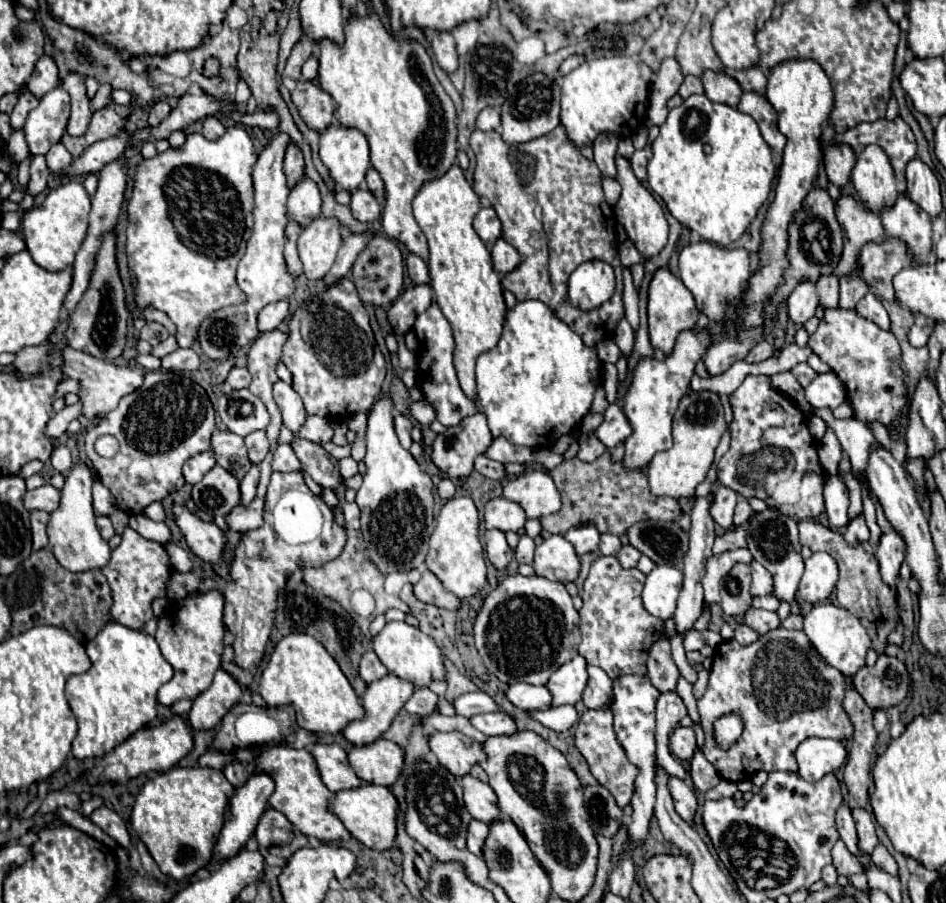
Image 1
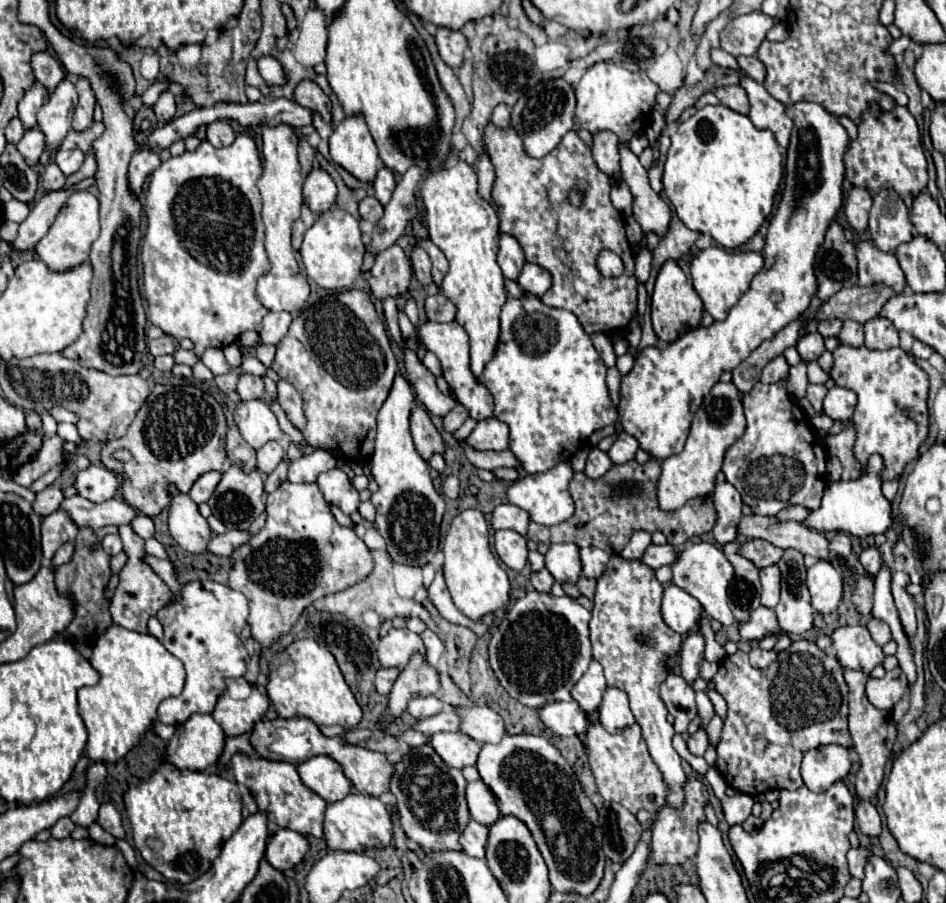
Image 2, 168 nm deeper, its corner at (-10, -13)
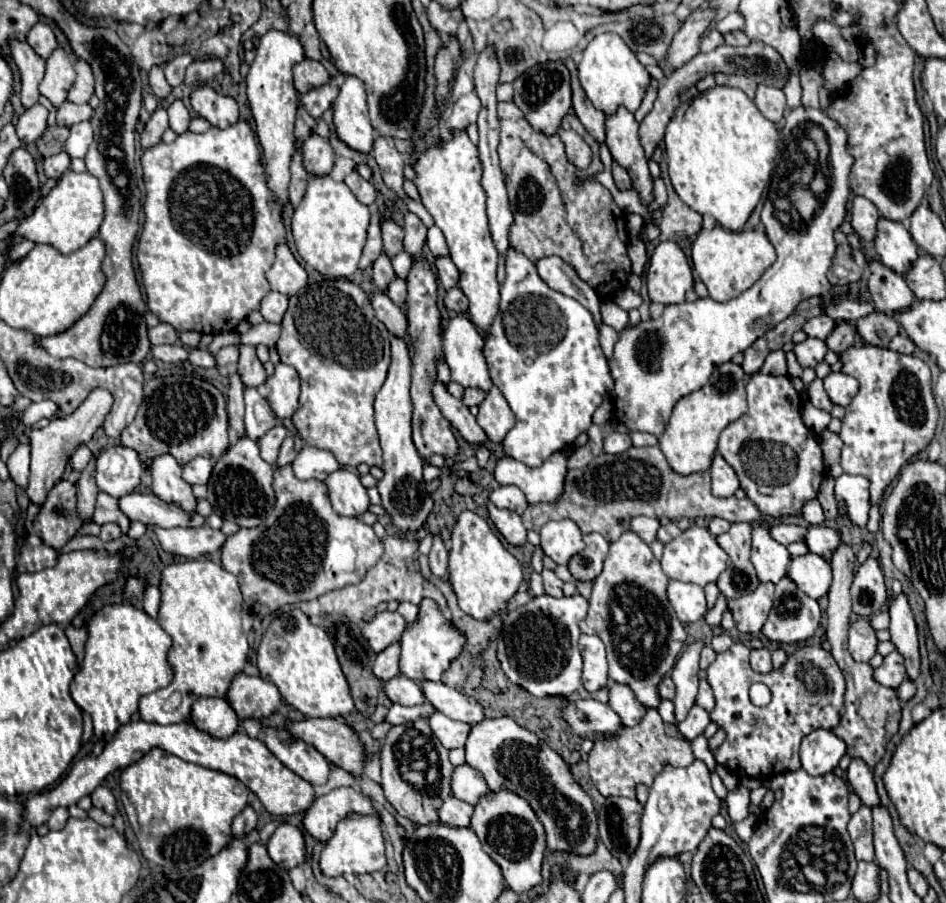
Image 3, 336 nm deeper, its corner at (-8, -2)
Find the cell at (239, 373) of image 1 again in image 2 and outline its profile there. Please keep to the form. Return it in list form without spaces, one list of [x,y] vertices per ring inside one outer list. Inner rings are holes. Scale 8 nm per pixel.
[[[239,375],[239,383],[237,383],[237,393],[243,401],[249,399],[263,399],[265,391],[263,391],[263,379],[255,377],[255,375]]]

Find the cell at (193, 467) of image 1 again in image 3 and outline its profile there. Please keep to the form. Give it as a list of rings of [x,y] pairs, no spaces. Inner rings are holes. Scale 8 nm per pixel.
[[[195,458],[191,464],[183,466],[183,480],[187,484],[207,484],[213,470],[213,462],[209,458]]]

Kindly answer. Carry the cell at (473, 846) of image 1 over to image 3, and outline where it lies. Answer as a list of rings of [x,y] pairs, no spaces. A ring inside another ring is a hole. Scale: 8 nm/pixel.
[[[451,796],[443,802],[443,808],[439,810],[439,816],[441,816],[443,824],[457,826],[457,828],[469,828],[471,816],[473,816],[473,806],[469,806],[467,802],[461,802],[461,800]]]

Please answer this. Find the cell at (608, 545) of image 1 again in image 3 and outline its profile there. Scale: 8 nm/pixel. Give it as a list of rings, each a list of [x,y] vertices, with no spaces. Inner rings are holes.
[[[637,516],[631,520],[631,532],[635,532],[645,544],[651,544],[655,540],[657,528],[659,528],[659,520],[655,520],[655,518]]]

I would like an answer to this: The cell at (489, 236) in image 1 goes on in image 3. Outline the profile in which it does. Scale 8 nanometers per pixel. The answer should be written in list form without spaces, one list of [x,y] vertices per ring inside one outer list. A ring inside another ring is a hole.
[[[509,246],[505,266],[507,278],[501,284],[499,314],[487,334],[483,356],[493,384],[501,390],[515,414],[515,426],[503,440],[505,454],[527,466],[541,466],[551,454],[567,450],[581,432],[589,430],[593,412],[601,406],[603,398],[613,392],[613,378],[609,362],[599,346],[599,332],[591,312],[577,300],[549,288],[539,278],[535,264],[513,246]]]

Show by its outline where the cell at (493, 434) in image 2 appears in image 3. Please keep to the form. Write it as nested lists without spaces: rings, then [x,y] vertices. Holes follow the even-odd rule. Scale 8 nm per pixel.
[[[493,386],[485,400],[479,404],[479,414],[477,414],[477,424],[485,430],[491,442],[501,442],[505,434],[513,428],[515,416],[503,398],[503,394]]]

